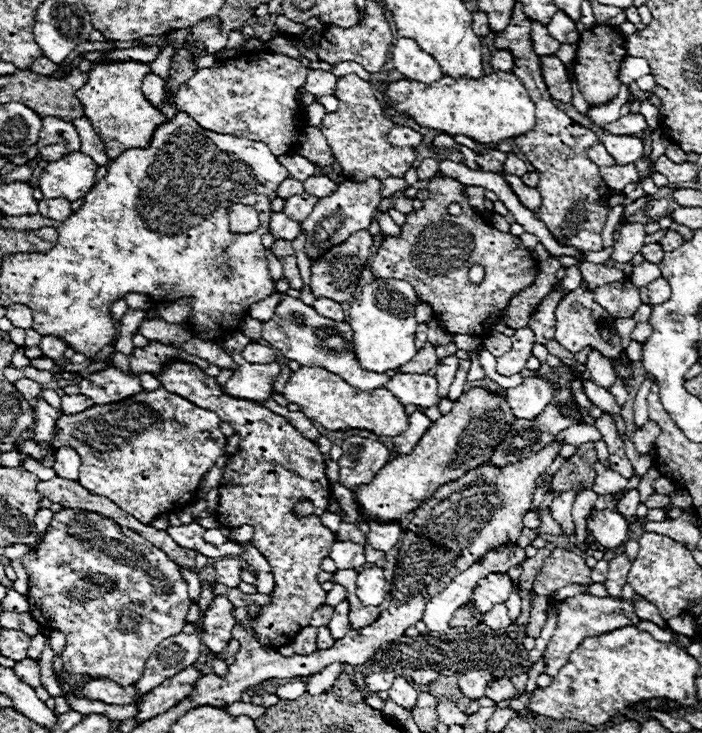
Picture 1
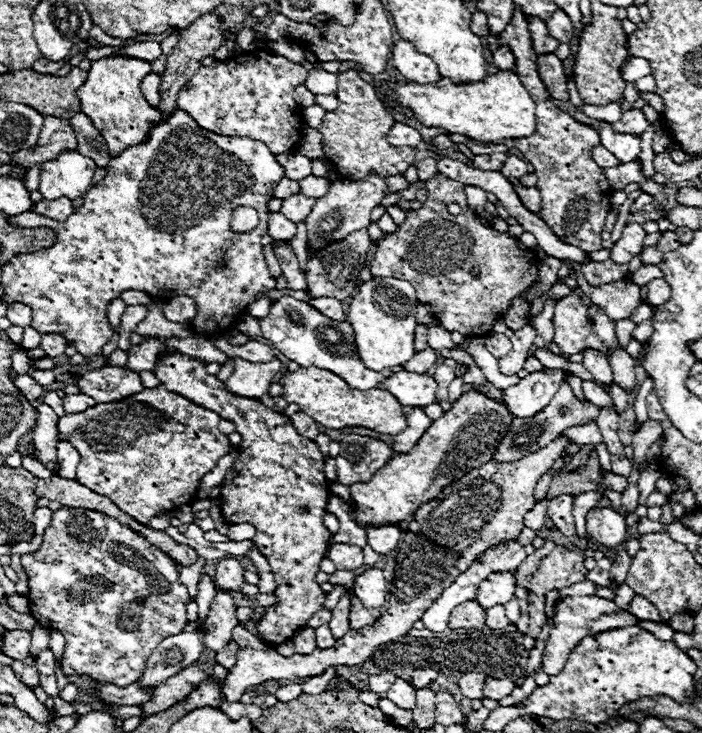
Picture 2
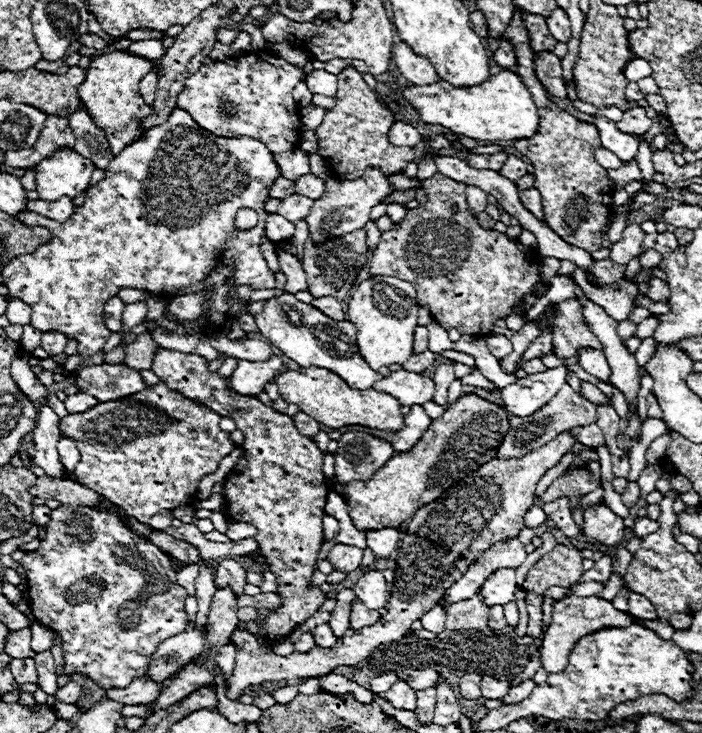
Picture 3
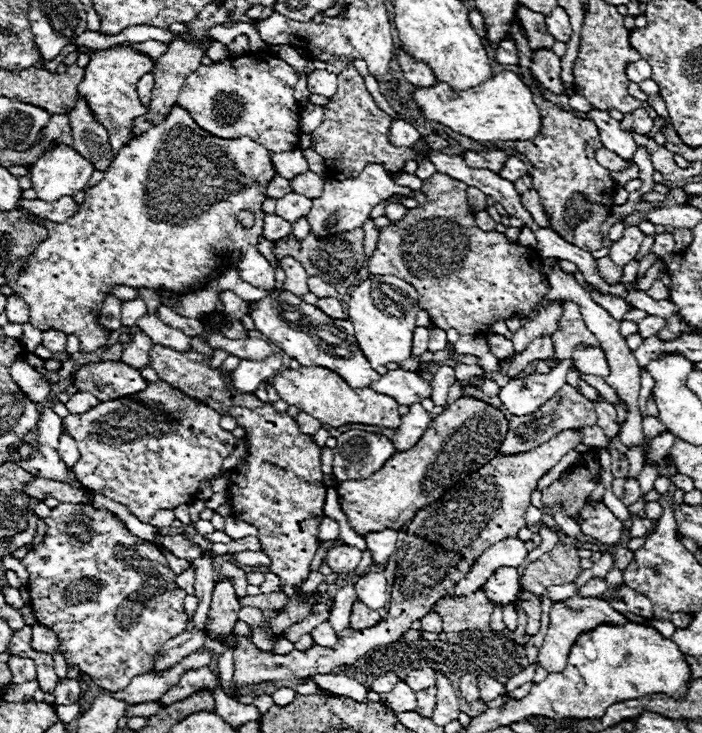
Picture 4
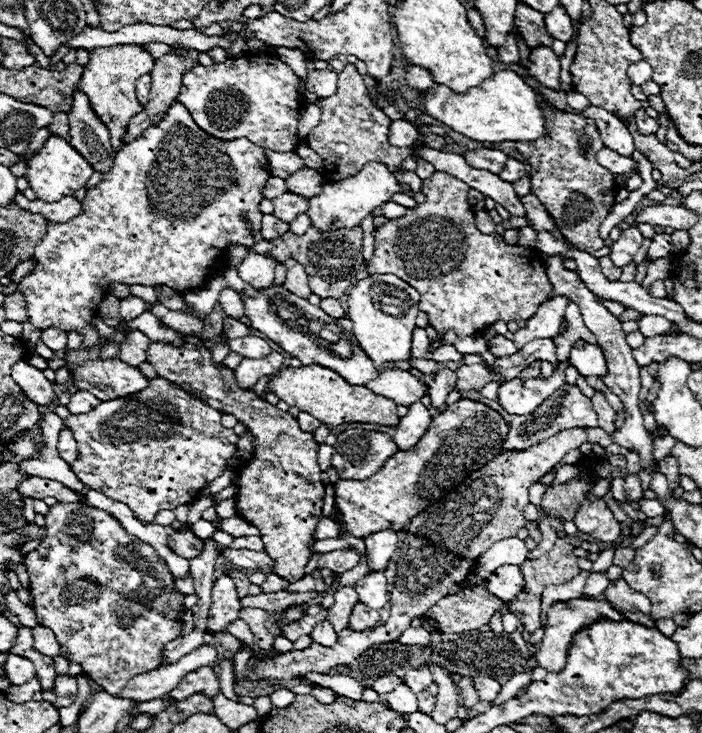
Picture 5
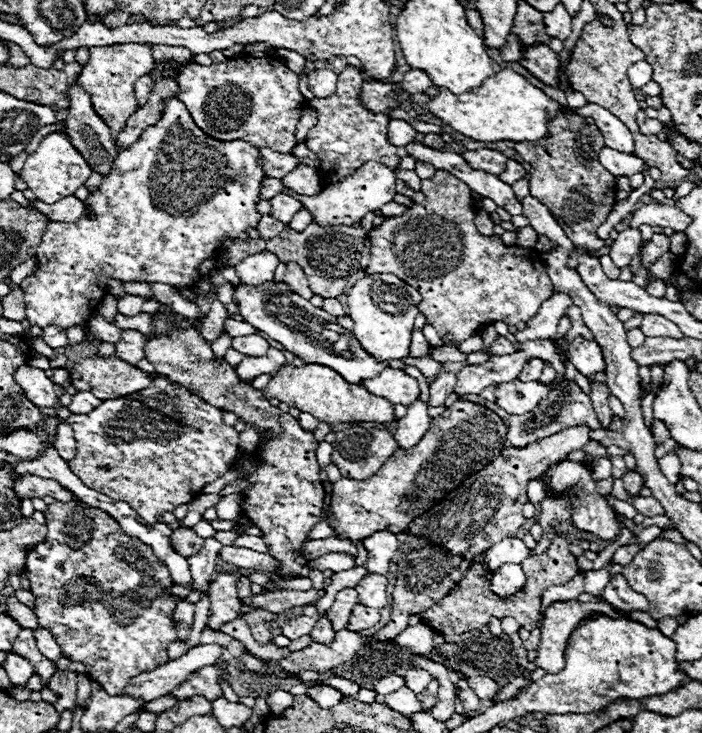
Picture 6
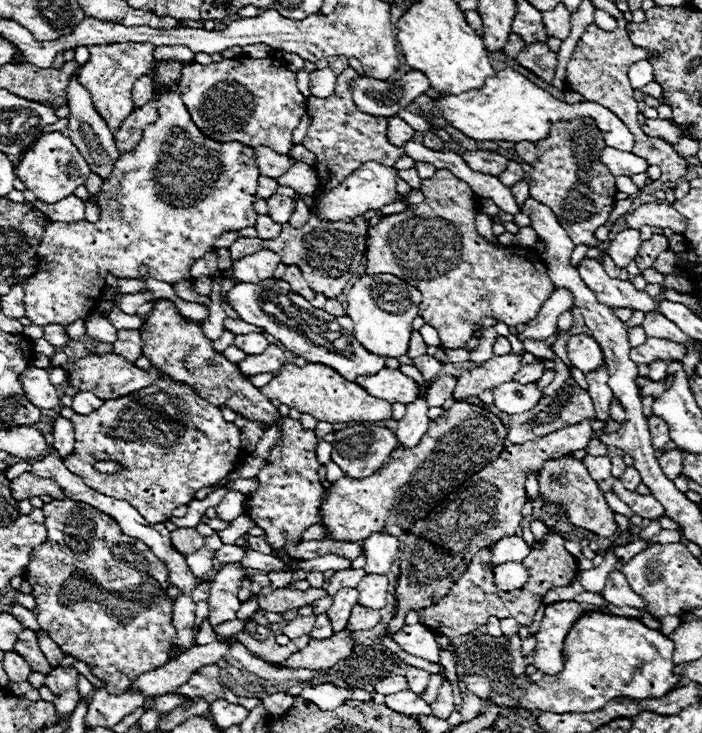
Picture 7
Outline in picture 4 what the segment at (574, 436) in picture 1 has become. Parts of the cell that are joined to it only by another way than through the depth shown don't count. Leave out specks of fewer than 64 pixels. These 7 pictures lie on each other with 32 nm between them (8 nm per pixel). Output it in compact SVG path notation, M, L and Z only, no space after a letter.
M597 425L578 428L582 432L582 444L586 446L594 446L594 448L600 448L600 446L608 446L608 440L604 436L603 430Z

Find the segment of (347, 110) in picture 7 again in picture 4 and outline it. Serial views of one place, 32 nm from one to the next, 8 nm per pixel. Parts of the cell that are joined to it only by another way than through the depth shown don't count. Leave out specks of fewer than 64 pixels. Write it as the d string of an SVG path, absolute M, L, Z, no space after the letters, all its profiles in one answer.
M348 64L344 72L338 74L338 92L334 94L332 104L324 106L322 126L312 132L314 150L324 158L328 176L334 180L356 178L358 174L362 174L366 164L382 164L390 174L396 174L408 160L416 158L416 152L412 148L392 146L388 142L390 126L392 118L378 108L372 94L366 90L362 76L352 64Z

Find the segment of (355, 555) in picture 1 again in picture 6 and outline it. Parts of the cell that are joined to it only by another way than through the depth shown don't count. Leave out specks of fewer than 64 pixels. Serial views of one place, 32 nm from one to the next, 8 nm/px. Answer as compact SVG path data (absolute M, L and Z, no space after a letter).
M330 552L330 554L324 554L320 558L314 560L312 568L316 570L332 570L332 572L342 572L342 570L350 570L356 562L356 556L350 556L350 554L344 554L344 552Z

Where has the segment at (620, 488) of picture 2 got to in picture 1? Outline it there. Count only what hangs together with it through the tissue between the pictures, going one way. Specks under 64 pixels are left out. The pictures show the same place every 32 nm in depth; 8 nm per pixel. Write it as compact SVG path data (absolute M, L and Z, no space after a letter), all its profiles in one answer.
M596 462L596 482L592 486L592 490L598 496L608 496L608 494L616 494L620 490L624 490L624 484L628 482L626 478L622 478L620 474L616 474L614 470L610 470L610 466L606 466L604 462Z

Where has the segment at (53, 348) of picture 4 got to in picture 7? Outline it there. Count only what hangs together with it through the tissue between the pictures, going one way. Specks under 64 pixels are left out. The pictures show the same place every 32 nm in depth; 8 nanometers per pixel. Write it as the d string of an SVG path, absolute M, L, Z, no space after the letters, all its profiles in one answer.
M54 324L46 326L42 338L44 338L48 344L52 344L54 348L58 348L58 346L66 346L66 344L68 344L68 336L66 336L64 326L54 326Z

